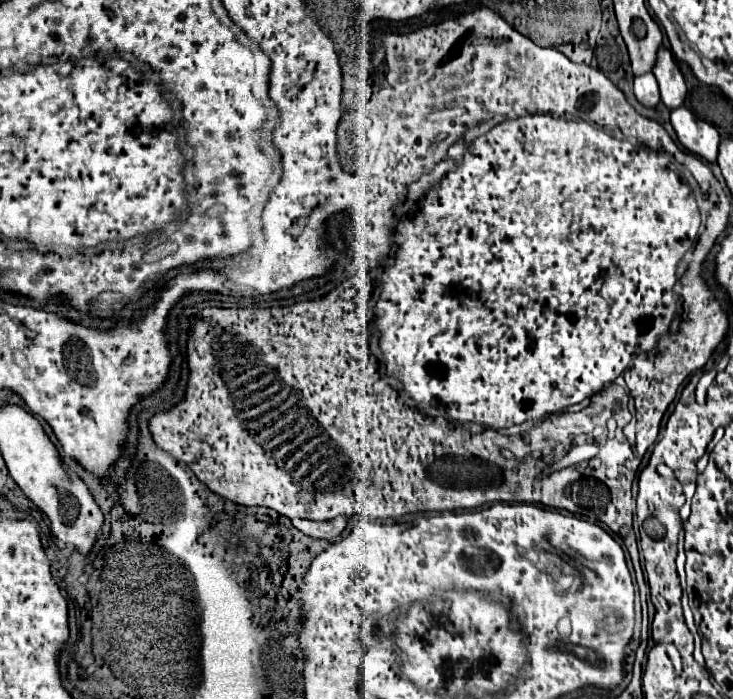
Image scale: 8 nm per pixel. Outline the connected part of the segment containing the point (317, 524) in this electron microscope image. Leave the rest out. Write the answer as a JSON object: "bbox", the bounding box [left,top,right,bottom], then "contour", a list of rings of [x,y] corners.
{"bbox":[293,515,347,539],"contour":[[[339,515],[331,521],[311,521],[311,519],[293,519],[293,525],[315,539],[335,539],[347,525],[347,517]]]}

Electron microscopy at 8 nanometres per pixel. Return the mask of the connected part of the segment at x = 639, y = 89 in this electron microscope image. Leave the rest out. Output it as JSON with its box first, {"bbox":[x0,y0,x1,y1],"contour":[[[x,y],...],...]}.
{"bbox":[635,73,661,107],"contour":[[[653,73],[635,77],[635,97],[645,107],[655,107],[661,101],[657,79],[655,79]]]}

